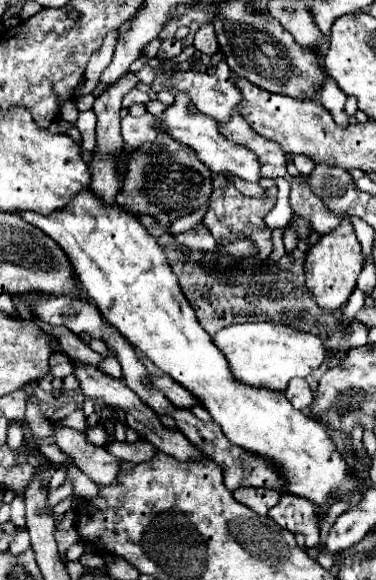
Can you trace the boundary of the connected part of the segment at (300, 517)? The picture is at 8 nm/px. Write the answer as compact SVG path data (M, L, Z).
M282 494L280 502L268 510L268 516L278 526L290 532L302 532L306 536L306 546L316 546L320 542L316 506L310 500L292 494Z

